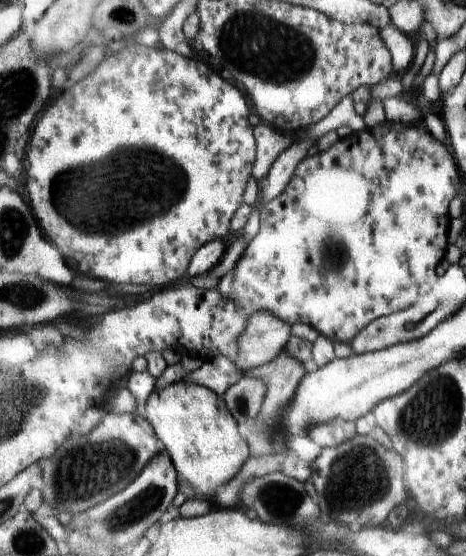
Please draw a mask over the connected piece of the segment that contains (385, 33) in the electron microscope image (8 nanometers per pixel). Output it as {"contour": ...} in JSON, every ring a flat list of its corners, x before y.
{"contour":[[392,23,380,28,378,33,392,55,392,69,397,75,406,72,407,67,412,65,415,57,414,45,412,45,410,37,407,37]]}

